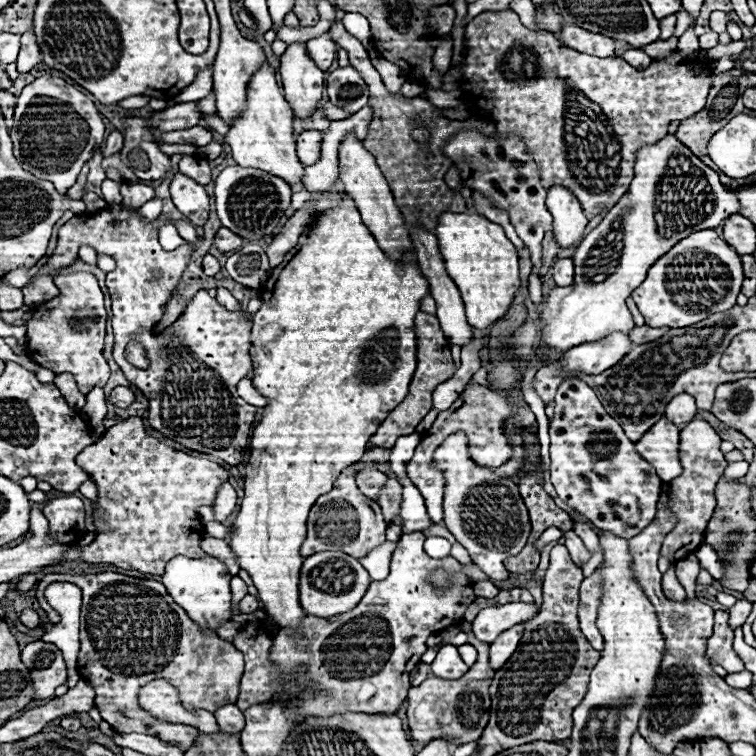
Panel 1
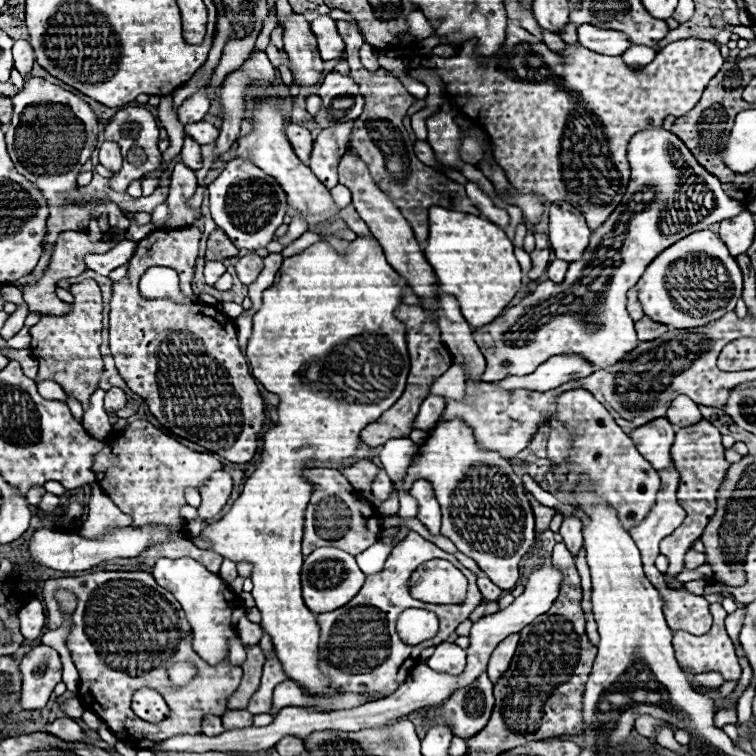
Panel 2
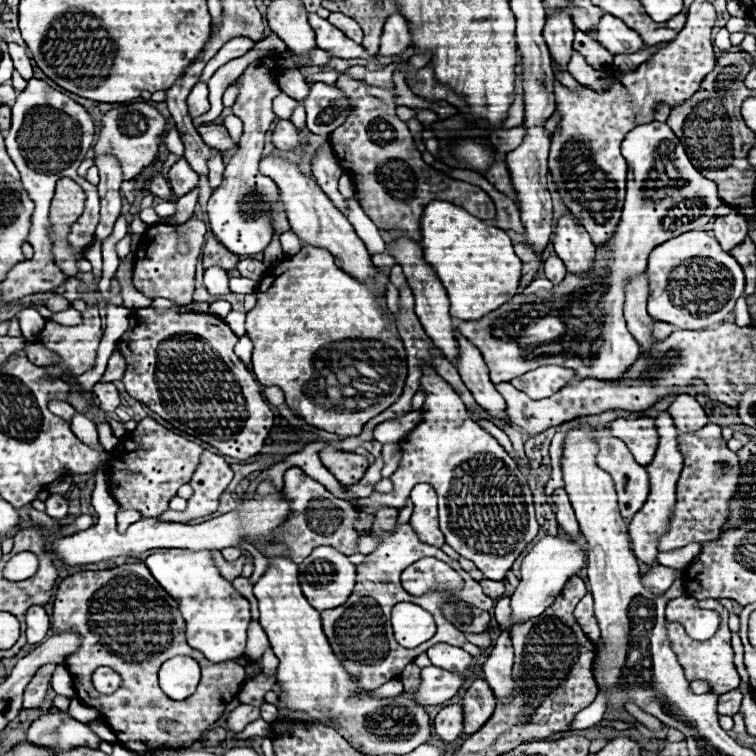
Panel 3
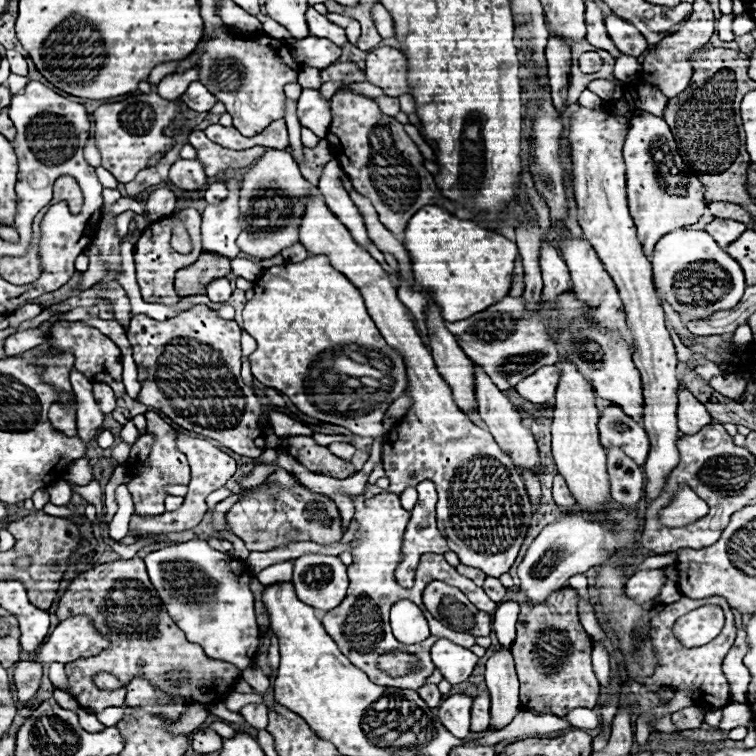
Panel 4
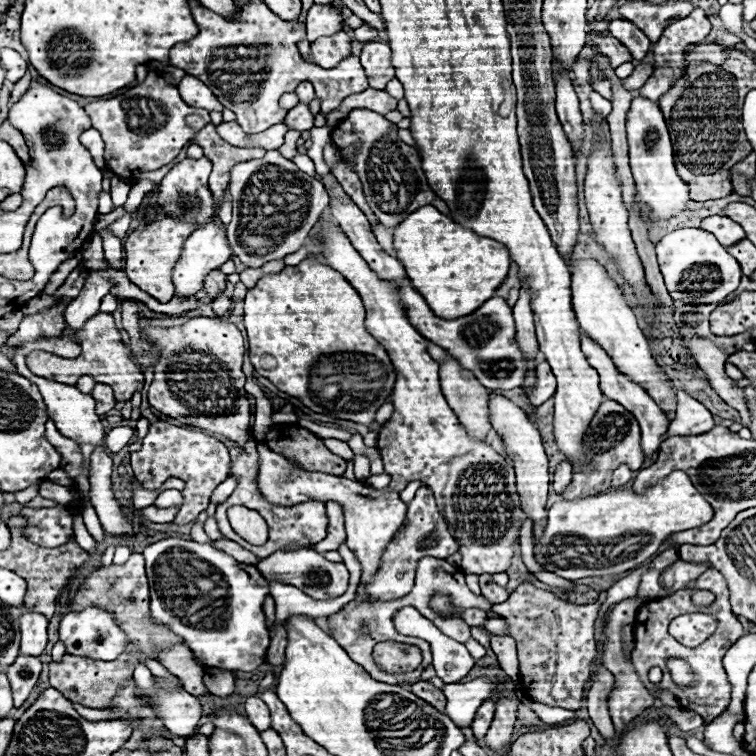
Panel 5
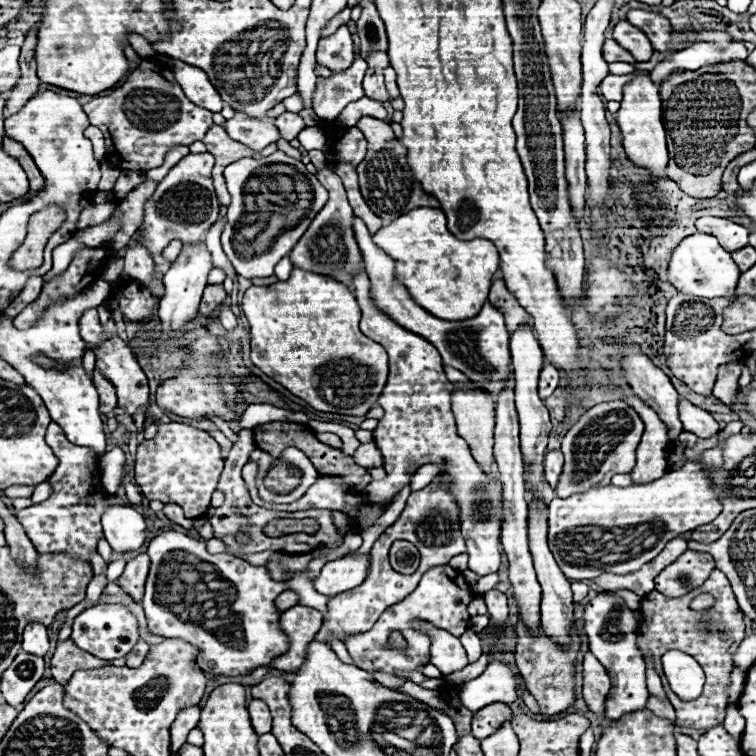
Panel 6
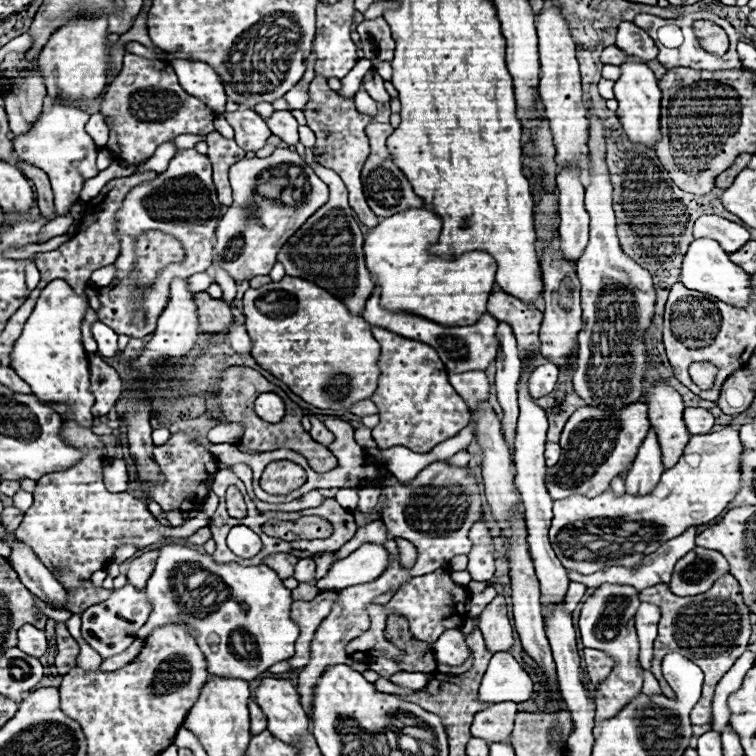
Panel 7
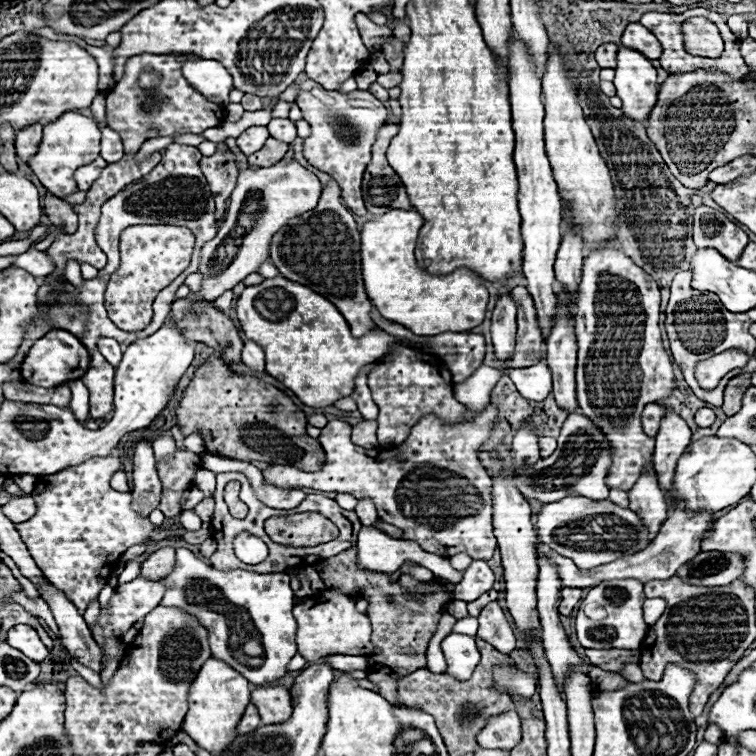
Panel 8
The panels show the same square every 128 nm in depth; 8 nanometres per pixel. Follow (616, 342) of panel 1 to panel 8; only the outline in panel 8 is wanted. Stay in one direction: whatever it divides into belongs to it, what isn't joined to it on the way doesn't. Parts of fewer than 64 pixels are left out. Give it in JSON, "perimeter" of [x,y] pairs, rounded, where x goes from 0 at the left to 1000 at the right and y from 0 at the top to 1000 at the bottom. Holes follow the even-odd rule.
{"perimeter":[[[712,479],[701,487],[683,487],[667,495],[677,500],[685,519],[698,529],[717,532],[730,519],[730,492],[720,479]]]}

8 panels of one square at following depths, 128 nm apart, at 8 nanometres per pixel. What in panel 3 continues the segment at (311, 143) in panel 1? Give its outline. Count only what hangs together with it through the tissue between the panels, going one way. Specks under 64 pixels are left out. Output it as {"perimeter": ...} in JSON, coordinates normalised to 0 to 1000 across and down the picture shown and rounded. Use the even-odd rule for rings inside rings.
{"perimeter":[[[370,159],[360,175],[360,190],[368,198],[389,198],[397,193],[397,175],[384,159]]]}

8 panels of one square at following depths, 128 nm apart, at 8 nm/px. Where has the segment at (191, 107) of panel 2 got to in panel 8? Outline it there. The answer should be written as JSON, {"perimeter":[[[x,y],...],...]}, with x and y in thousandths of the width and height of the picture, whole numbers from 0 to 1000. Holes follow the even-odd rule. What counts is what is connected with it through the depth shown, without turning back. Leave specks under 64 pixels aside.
{"perimeter":[[[246,79],[241,85],[241,101],[254,111],[267,127],[283,138],[299,138],[307,119],[307,101],[286,79]]]}

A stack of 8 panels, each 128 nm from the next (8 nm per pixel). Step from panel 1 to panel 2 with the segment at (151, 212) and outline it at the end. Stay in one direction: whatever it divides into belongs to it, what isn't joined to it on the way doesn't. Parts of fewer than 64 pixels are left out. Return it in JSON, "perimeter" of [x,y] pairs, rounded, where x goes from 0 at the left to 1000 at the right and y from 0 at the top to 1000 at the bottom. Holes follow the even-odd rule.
{"perimeter":[[[169,280],[167,286],[169,286],[169,291],[172,291],[172,302],[167,304],[167,315],[169,315],[169,317],[177,317],[177,320],[180,320],[180,317],[188,317],[188,315],[193,315],[198,307],[204,307],[204,302],[206,302],[201,294],[190,296],[190,299],[180,296],[180,288],[177,288],[180,283],[177,283],[177,280]]]}

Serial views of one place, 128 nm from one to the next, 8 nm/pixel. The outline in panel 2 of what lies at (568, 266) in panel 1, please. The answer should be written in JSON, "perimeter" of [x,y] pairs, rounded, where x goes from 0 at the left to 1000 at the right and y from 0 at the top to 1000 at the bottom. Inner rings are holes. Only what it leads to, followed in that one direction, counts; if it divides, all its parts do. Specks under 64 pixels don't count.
{"perimeter":[[[733,344],[728,352],[725,352],[725,365],[730,373],[743,373],[746,365],[749,365],[749,357],[751,357],[751,347],[746,344]]]}

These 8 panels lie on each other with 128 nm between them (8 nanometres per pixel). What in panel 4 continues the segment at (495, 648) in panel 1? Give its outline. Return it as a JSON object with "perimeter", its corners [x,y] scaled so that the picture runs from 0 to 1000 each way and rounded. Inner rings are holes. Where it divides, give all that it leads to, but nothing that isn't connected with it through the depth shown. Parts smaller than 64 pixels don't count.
{"perimeter":[[[661,857],[643,876],[643,907],[651,923],[651,960],[667,963],[688,939],[685,897],[672,857]]]}

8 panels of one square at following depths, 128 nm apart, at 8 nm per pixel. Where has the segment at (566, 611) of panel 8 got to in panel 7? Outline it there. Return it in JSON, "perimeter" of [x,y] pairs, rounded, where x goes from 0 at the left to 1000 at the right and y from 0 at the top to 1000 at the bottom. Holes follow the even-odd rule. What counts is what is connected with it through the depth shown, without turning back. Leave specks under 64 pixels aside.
{"perimeter":[[[754,770],[751,786],[749,786],[749,807],[757,810],[757,807],[765,802],[765,796],[770,794],[772,786],[775,786],[775,775],[772,775],[772,772],[759,772],[759,770]]]}

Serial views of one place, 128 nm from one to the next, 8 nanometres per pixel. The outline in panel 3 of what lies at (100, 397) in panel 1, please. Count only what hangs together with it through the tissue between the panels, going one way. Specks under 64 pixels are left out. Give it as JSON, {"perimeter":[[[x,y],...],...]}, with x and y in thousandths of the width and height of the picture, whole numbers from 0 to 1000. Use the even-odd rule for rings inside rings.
{"perimeter":[[[152,455],[149,467],[143,476],[140,491],[135,496],[132,505],[142,507],[151,503],[161,503],[165,487],[167,478],[156,466],[156,455]],[[130,556],[127,569],[130,569],[130,579],[132,579],[132,585],[138,587],[138,593],[140,593],[140,595],[148,595],[148,593],[159,585],[156,579],[151,579],[151,577],[148,577],[148,566],[146,566],[146,561],[143,561],[140,556]]]}

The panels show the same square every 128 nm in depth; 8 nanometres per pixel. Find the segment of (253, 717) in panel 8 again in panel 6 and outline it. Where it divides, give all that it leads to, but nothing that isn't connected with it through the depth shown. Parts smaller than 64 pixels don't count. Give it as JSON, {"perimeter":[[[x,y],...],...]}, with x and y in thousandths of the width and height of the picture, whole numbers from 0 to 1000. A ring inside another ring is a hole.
{"perimeter":[[[333,923],[331,931],[328,931],[328,942],[331,942],[331,950],[333,950],[333,960],[341,971],[352,971],[352,968],[360,966],[360,947],[357,947],[354,934],[347,926]]]}

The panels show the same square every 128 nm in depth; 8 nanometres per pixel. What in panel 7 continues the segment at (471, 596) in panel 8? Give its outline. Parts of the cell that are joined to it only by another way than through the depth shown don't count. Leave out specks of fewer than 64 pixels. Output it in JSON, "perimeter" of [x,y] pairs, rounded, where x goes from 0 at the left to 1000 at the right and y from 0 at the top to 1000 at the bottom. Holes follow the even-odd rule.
{"perimeter":[[[638,680],[638,688],[627,690],[619,709],[627,717],[627,725],[619,733],[616,754],[622,757],[624,767],[632,767],[632,770],[648,767],[653,762],[653,717],[640,680]]]}

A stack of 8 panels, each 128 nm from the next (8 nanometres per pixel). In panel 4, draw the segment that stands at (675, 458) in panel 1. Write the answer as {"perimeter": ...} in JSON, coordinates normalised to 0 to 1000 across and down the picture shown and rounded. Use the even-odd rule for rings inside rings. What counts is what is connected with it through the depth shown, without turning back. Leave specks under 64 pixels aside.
{"perimeter":[[[817,537],[799,540],[791,566],[796,569],[794,585],[799,593],[820,590],[844,616],[849,616],[860,598],[860,579],[854,569],[823,545]]]}

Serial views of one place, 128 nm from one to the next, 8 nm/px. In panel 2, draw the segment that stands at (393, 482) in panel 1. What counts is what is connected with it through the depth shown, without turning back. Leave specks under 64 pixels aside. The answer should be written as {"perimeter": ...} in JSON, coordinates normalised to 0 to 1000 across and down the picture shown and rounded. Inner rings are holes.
{"perimeter":[[[503,622],[503,627],[497,630],[497,635],[495,635],[495,640],[492,640],[492,651],[495,651],[495,656],[497,656],[500,661],[505,661],[505,664],[519,656],[519,635],[511,630],[508,622]]]}

